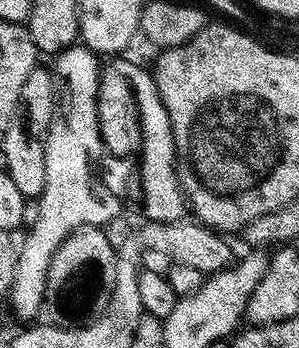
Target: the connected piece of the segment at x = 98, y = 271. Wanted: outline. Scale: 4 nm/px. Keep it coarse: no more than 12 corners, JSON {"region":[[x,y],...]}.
{"region":[[83,227],[56,249],[44,315],[81,327],[116,285],[115,244]]}

